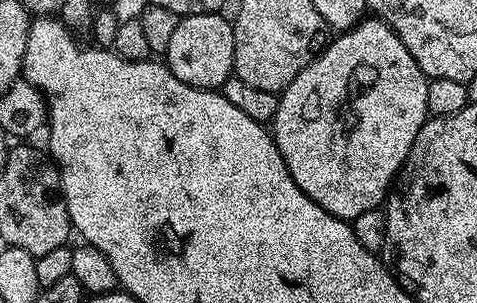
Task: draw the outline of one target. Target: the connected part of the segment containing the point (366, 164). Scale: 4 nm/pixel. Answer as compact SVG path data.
M367 17L361 23L357 23L351 31L343 31L337 37L331 38L325 49L280 92L278 108L272 120L272 134L280 149L280 157L284 157L284 165L288 165L288 173L292 173L292 181L296 181L296 185L300 185L300 189L304 189L304 193L308 193L308 197L312 197L312 201L320 205L320 209L328 209L328 213L352 221L360 217L360 213L379 210L385 204L386 196L390 194L390 188L416 141L416 133L420 133L427 121L427 101L428 80L420 65L416 65L416 57L408 53L404 41L396 37L394 30L384 20Z

